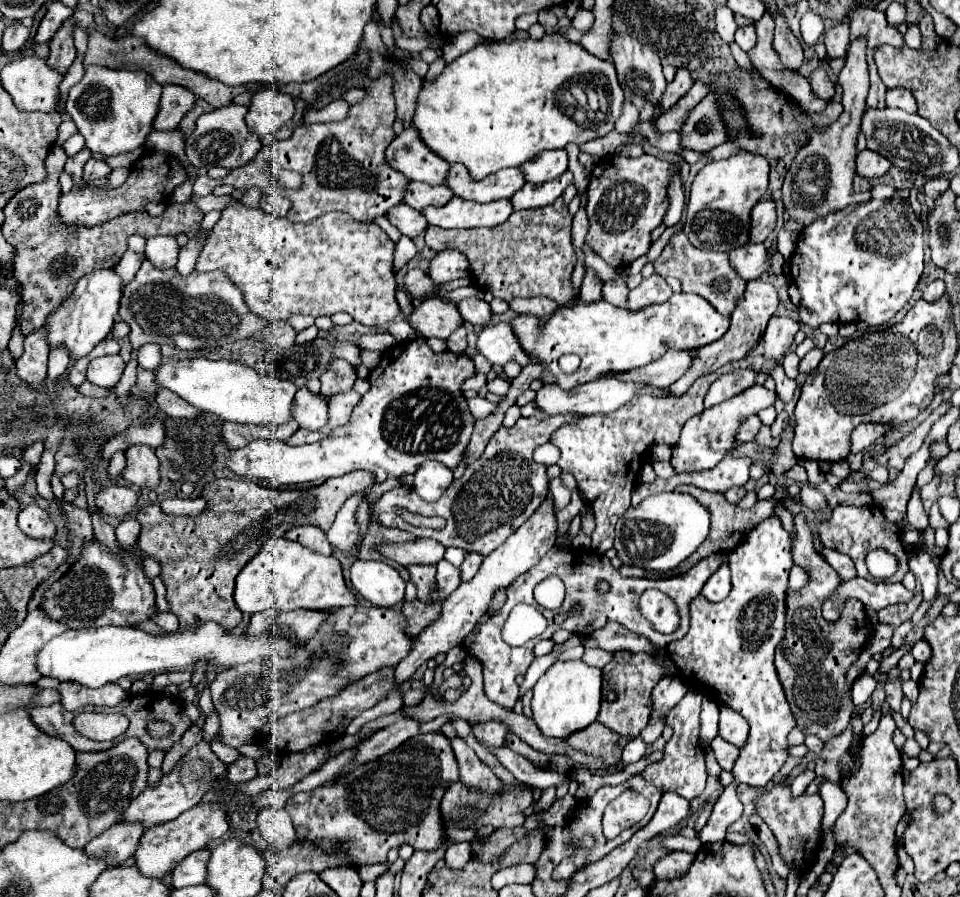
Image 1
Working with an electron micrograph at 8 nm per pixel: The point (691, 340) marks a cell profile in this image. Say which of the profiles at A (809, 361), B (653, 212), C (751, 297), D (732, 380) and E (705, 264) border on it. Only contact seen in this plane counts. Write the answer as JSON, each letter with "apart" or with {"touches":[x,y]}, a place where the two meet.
{"A":"apart","B":"apart","C":{"touches":[717,339]},"D":"apart","E":{"touches":[708,302]}}

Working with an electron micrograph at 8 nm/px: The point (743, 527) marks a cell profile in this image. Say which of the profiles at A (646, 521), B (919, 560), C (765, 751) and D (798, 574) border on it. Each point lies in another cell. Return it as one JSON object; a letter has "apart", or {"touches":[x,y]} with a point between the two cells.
{"A":{"touches":[708,529]},"B":"apart","C":{"touches":[749,532]},"D":"apart"}

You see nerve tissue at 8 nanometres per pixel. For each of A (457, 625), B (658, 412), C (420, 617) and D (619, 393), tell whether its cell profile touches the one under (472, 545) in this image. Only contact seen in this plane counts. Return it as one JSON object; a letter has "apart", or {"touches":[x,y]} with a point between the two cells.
{"A":{"touches":[517,529]},"B":{"touches":[560,426]},"C":"apart","D":{"touches":[558,414]}}

